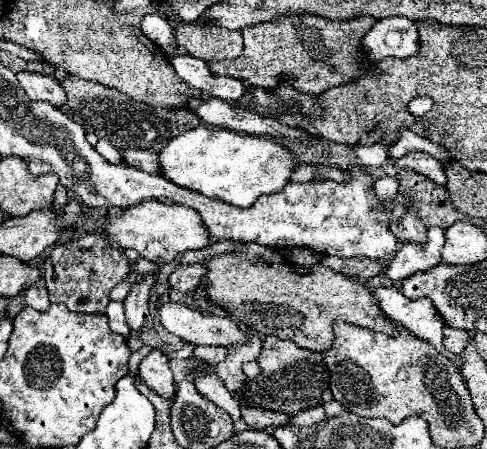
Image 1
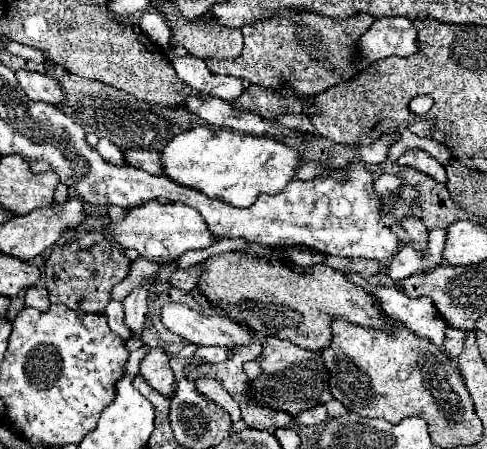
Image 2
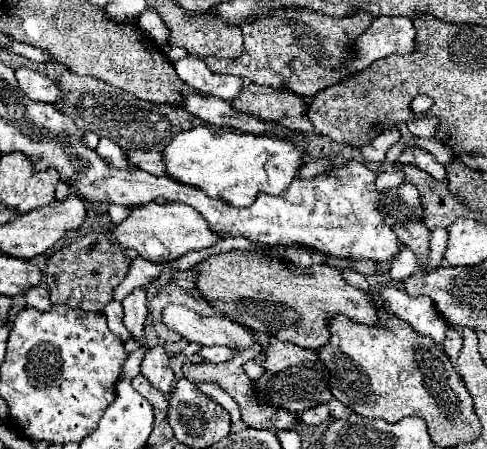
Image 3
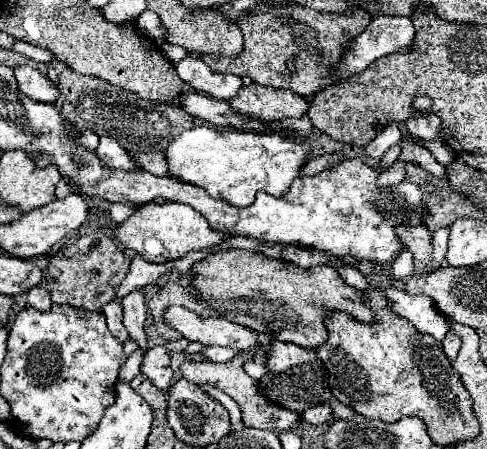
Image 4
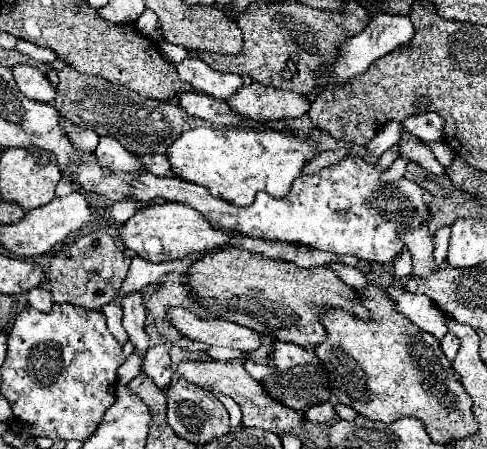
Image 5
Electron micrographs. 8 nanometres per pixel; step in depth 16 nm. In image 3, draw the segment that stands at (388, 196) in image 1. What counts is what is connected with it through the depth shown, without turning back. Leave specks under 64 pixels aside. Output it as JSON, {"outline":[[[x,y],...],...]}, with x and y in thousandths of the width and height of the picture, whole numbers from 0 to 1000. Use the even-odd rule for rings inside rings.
{"outline":[[[813,361],[811,363],[813,381],[803,385],[782,385],[772,401],[772,419],[778,428],[793,428],[793,423],[803,423],[813,419],[830,401],[830,367]]]}

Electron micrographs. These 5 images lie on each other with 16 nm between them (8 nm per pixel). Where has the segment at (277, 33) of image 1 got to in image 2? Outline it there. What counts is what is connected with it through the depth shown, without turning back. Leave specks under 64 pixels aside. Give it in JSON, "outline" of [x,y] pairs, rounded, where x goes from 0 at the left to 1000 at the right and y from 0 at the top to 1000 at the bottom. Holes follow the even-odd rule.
{"outline":[[[575,27],[567,45],[534,45],[534,53],[505,53],[501,111],[480,134],[423,134],[439,165],[472,165],[509,174],[517,187],[546,196],[591,192],[608,209],[649,214],[669,196],[723,176],[741,156],[723,147],[735,85],[760,62],[768,36],[723,36],[715,45],[682,45],[678,36],[649,36],[649,27]]]}

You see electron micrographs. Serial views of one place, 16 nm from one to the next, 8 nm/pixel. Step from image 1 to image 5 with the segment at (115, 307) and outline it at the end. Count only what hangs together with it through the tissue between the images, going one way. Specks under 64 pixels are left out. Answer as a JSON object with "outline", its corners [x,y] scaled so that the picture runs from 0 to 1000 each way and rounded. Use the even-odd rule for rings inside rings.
{"outline":[[[228,673],[209,686],[209,695],[218,706],[222,733],[230,744],[234,744],[234,748],[238,748],[238,757],[255,771],[255,766],[259,766],[259,757],[263,757],[263,748],[259,748],[255,731],[251,731],[253,695],[248,682]]]}

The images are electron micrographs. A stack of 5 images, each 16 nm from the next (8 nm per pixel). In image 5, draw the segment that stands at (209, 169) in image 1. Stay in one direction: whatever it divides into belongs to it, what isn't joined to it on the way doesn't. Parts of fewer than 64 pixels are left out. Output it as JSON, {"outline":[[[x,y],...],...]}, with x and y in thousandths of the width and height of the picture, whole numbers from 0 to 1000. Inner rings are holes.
{"outline":[[[402,285],[378,294],[353,330],[345,356],[374,401],[415,410],[448,441],[485,459],[509,459],[530,423],[559,441],[583,441],[600,405],[620,392],[624,370],[649,343],[649,312],[600,285]]]}

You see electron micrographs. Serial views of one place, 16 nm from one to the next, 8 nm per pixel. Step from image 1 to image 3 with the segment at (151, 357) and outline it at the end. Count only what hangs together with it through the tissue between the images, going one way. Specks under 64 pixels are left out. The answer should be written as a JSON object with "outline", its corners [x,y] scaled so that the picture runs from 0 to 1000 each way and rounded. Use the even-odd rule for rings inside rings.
{"outline":[[[316,771],[300,784],[296,806],[287,815],[292,833],[308,846],[312,860],[320,860],[329,873],[345,878],[357,855],[357,829],[349,820],[349,793],[337,771]]]}

